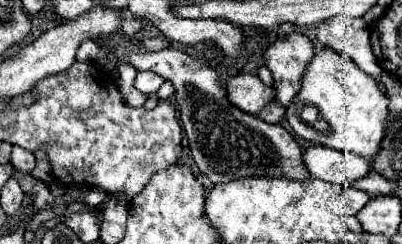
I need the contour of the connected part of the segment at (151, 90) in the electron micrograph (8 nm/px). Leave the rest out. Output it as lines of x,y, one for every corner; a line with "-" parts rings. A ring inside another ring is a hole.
150,71
136,73
136,89
146,93
146,95
154,95
162,83
164,83
164,79
156,73
150,73

